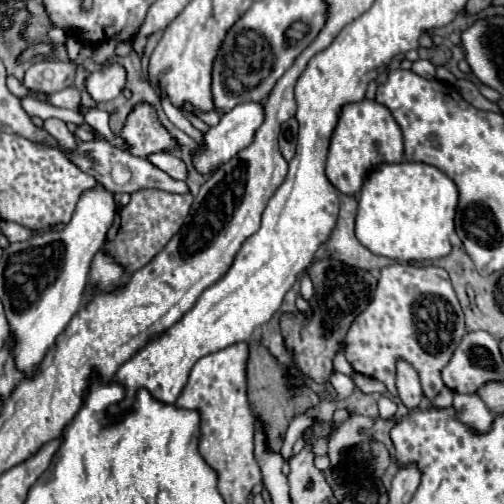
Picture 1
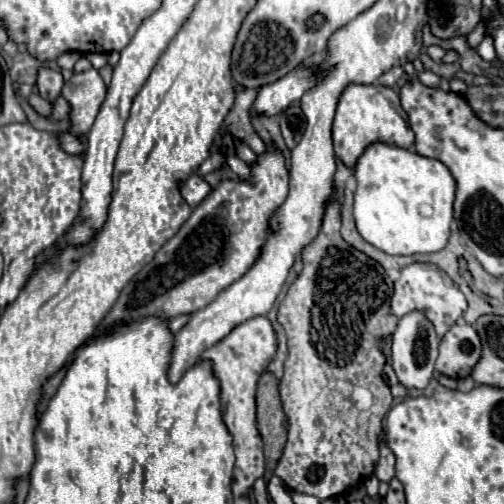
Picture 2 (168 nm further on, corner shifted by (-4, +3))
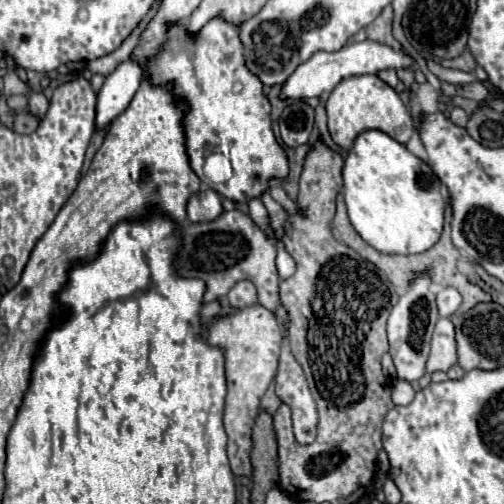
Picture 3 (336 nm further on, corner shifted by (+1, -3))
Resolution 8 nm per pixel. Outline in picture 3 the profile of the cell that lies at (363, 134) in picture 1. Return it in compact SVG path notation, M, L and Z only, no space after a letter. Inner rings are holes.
M375 74L343 78L333 88L331 96L327 98L325 108L327 108L331 138L341 148L351 148L353 140L357 138L357 134L361 134L365 130L383 130L383 132L387 132L391 138L395 138L401 144L407 144L407 140L415 132L413 118L407 112L407 108L405 108L403 100L399 98L399 94Z

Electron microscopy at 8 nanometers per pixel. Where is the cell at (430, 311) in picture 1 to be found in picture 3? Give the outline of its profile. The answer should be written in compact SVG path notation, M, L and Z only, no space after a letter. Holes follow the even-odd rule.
M443 288L437 294L437 308L441 316L451 316L461 306L461 294L455 288Z

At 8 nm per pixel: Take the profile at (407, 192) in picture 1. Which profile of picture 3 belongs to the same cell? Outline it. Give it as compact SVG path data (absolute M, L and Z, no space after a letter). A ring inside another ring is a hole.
M381 130L361 132L343 164L343 196L359 236L385 254L429 250L443 230L443 196L431 166Z

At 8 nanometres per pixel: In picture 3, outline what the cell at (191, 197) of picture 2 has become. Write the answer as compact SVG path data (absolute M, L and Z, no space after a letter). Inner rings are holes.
M203 188L201 192L193 194L193 198L189 198L189 204L187 204L189 222L213 222L221 216L221 212L223 212L221 198L211 188Z

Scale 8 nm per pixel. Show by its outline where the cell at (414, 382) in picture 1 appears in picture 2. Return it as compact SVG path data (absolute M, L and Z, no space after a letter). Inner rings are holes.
M410 312L410 316L398 320L398 326L392 336L392 366L402 386L410 390L424 390L428 386L438 356L438 342L440 340L432 324L426 320L424 312Z

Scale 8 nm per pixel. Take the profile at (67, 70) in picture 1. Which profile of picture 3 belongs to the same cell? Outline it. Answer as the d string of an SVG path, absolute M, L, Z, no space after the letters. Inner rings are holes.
M29 94L29 98L27 98L27 114L37 116L41 120L45 116L47 108L49 108L49 102L47 102L47 98L43 94Z

